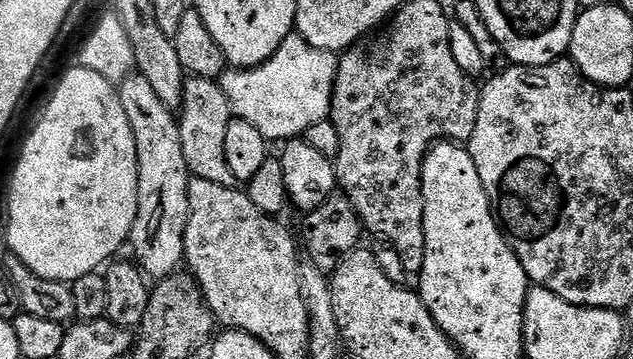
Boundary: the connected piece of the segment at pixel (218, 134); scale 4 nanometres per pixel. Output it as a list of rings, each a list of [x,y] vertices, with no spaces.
[[[185,78],[178,122],[182,137],[182,157],[186,157],[186,165],[195,178],[214,181],[214,185],[237,186],[234,173],[226,162],[226,129],[232,118],[230,101],[226,101],[226,93],[222,93],[217,80]]]

